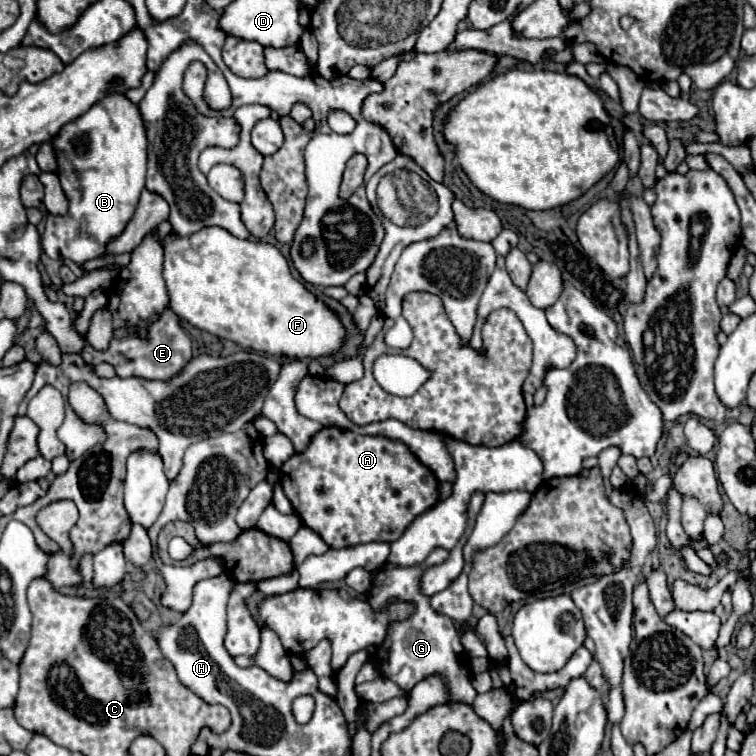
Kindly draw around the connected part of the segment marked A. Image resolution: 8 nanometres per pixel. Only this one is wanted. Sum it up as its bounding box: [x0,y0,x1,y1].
[280,428,440,548]

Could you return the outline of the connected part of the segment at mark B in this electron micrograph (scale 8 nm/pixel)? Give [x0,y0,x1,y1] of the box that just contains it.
[42,94,146,266]

